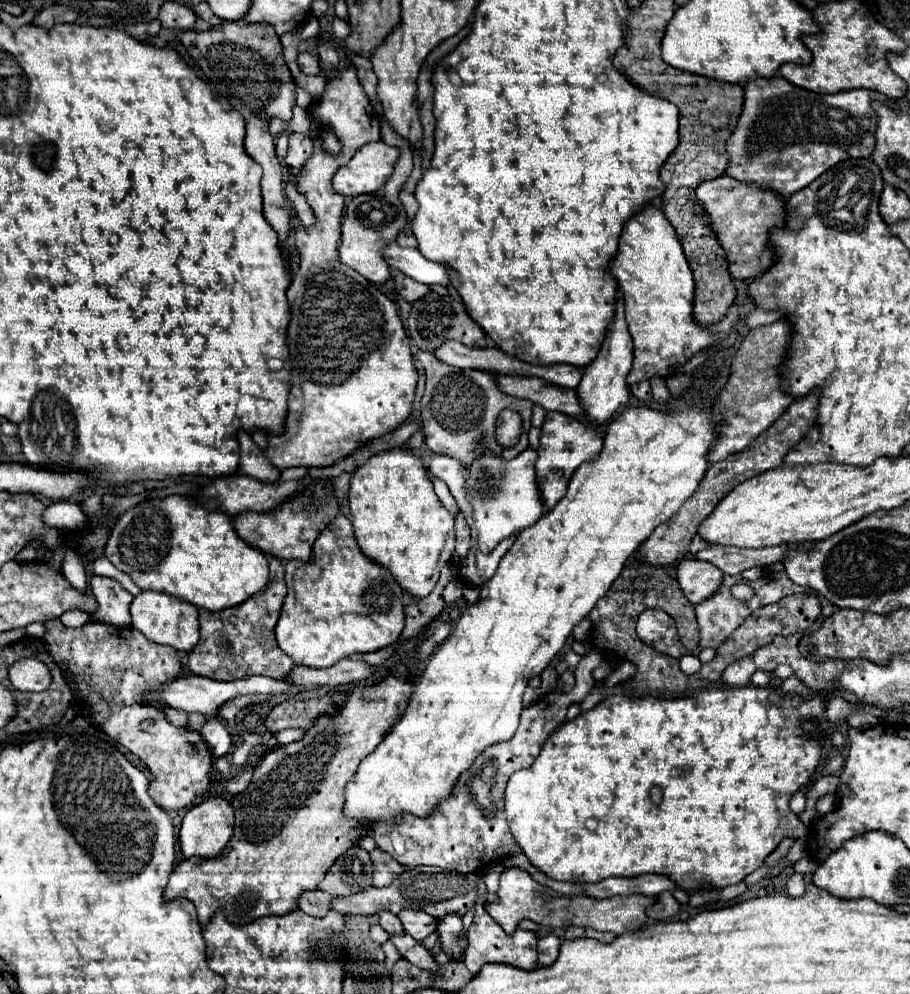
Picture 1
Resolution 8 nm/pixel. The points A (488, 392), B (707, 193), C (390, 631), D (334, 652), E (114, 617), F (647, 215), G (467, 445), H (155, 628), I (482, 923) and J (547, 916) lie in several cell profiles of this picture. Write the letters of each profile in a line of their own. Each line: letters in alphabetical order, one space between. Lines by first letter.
A G
B
C D
E
F
H
I
J

